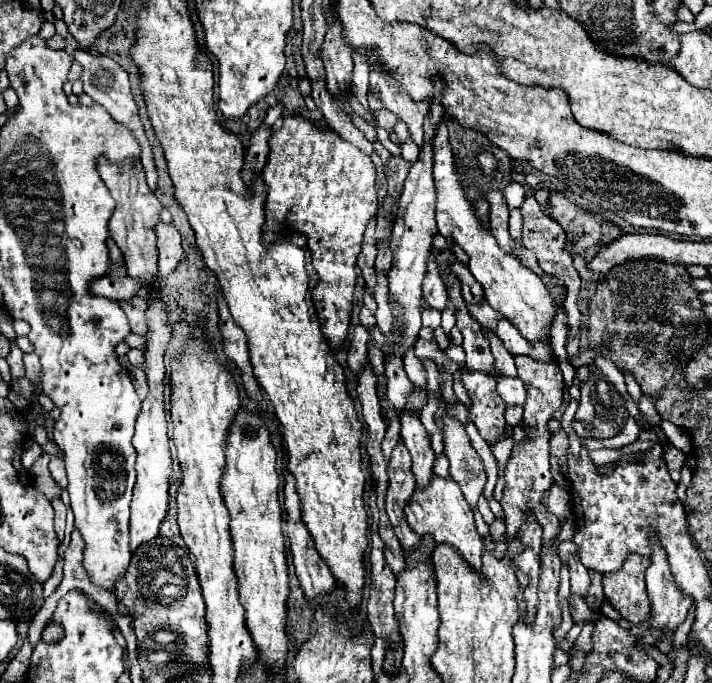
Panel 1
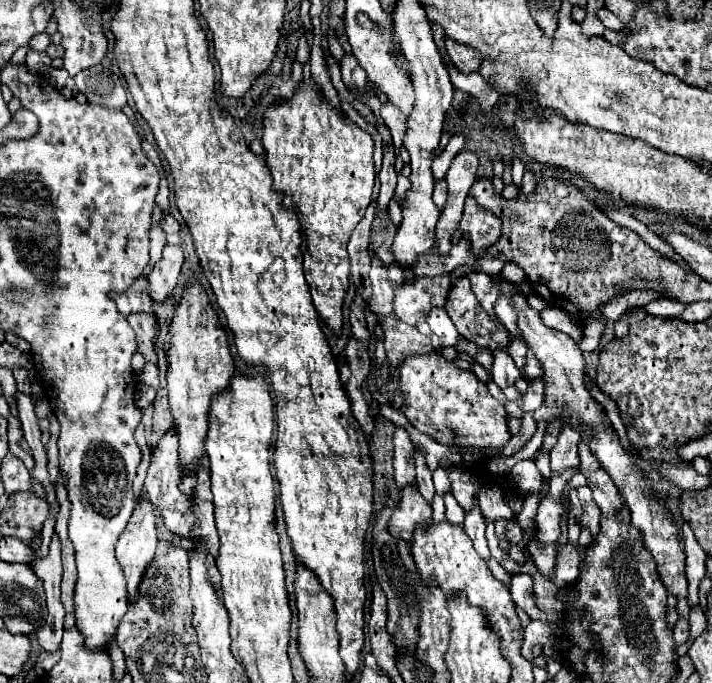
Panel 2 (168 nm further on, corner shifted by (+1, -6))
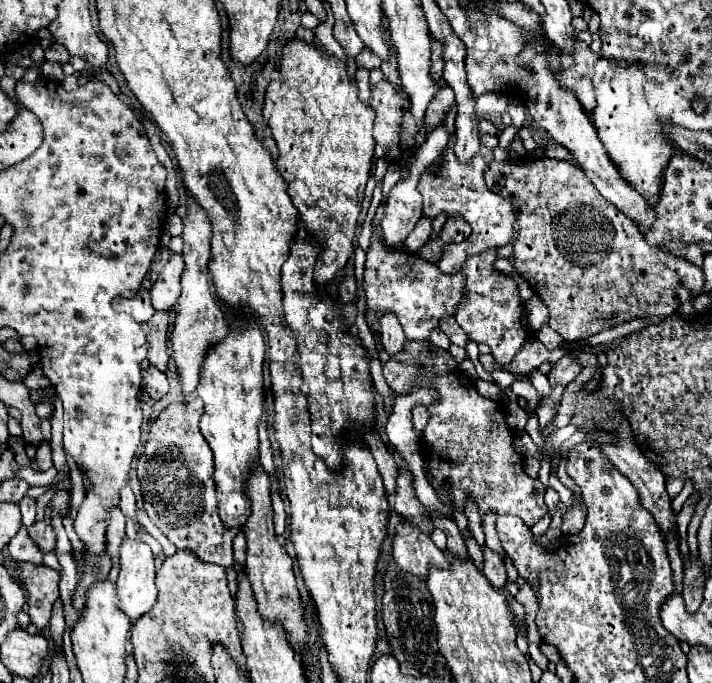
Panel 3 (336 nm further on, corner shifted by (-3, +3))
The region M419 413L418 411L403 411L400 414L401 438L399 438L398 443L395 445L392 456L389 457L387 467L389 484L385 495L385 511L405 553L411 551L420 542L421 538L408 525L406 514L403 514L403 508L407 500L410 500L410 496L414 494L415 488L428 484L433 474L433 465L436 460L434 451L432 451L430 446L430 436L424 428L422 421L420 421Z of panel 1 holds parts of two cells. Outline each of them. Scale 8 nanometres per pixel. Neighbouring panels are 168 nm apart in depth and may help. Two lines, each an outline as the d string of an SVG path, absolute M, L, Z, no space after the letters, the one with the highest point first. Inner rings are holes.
M403 411L399 420L402 427L401 439L404 440L405 447L408 448L412 457L412 471L416 483L422 486L428 484L433 474L436 456L430 446L430 436L420 421L419 413L418 411Z
M401 438L395 445L392 456L389 457L387 475L389 484L385 495L385 511L403 551L407 553L420 542L421 538L408 525L403 508L419 485L412 471L412 457Z

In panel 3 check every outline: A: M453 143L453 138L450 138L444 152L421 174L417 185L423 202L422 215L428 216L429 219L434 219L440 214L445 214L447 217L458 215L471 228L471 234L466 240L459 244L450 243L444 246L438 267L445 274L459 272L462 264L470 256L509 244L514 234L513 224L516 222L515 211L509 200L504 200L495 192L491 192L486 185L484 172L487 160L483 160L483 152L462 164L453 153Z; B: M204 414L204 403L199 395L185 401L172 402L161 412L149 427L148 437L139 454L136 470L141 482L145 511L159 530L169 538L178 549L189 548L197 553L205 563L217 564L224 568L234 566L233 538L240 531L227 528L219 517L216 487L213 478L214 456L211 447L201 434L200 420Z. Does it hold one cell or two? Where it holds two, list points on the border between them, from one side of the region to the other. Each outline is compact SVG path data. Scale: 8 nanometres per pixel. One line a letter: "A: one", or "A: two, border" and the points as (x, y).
A: one
B: one

